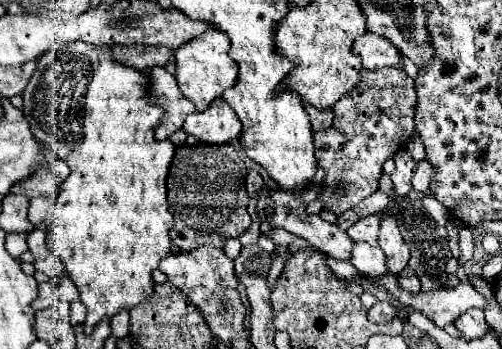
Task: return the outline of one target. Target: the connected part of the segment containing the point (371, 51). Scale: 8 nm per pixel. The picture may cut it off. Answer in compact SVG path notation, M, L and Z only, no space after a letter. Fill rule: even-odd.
M364 33L352 43L352 51L360 55L364 69L382 69L386 65L402 67L400 51L376 33Z

